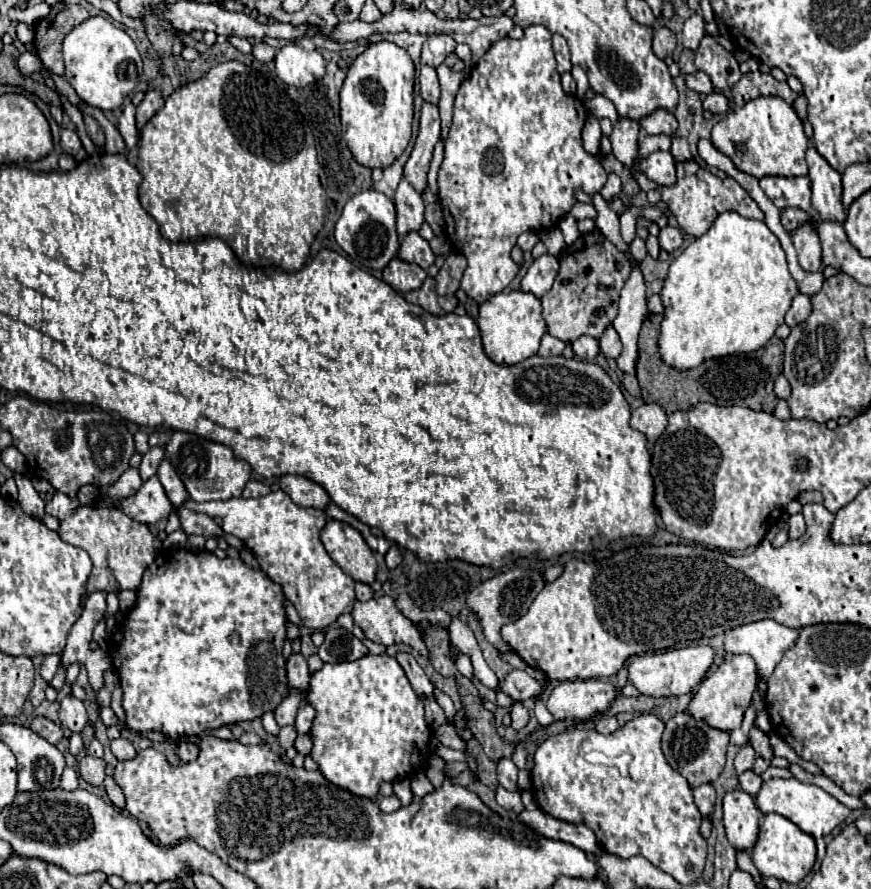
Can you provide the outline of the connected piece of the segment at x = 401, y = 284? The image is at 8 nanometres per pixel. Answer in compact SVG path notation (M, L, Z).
M394 257L384 267L382 279L386 283L390 283L390 287L394 287L394 291L406 293L406 291L414 291L422 285L422 281L426 279L426 271L420 269L418 265L412 265L412 263L406 263L406 261Z

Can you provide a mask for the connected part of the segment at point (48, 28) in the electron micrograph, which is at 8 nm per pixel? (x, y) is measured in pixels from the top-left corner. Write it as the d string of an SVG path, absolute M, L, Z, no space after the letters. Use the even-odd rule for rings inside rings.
M58 1L50 7L50 13L44 19L34 23L34 49L46 69L54 75L64 75L62 41L66 33L88 17L90 13L82 5Z

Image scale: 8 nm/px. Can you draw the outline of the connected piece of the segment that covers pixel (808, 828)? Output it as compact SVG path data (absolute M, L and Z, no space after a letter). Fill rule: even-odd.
M772 779L768 783L762 783L760 795L756 797L758 809L766 813L778 813L786 819L790 819L794 825L798 825L806 835L814 839L828 837L836 827L850 823L850 809L842 805L836 797L826 793L824 789L808 783L800 783L798 779Z

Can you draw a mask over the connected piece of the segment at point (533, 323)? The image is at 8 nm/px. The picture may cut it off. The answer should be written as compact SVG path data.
M502 291L480 305L478 327L482 333L482 345L486 355L498 365L516 365L538 353L540 339L546 333L542 319L542 305L532 293Z

